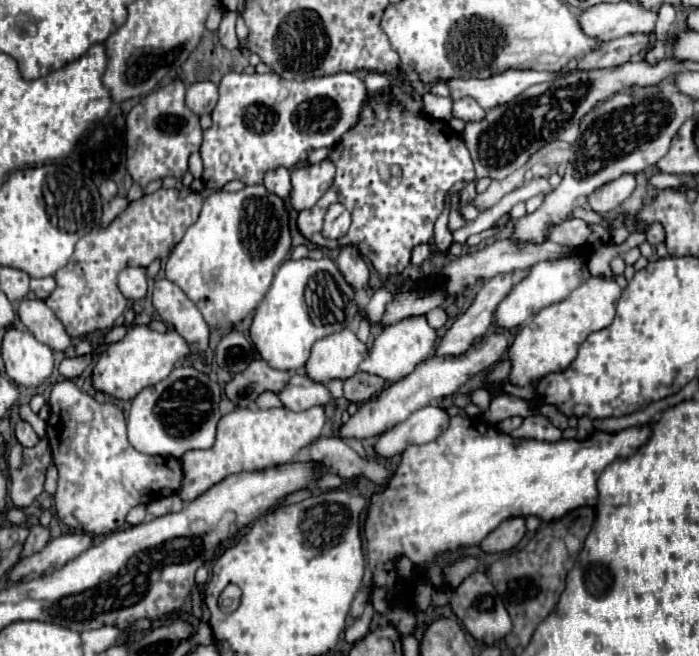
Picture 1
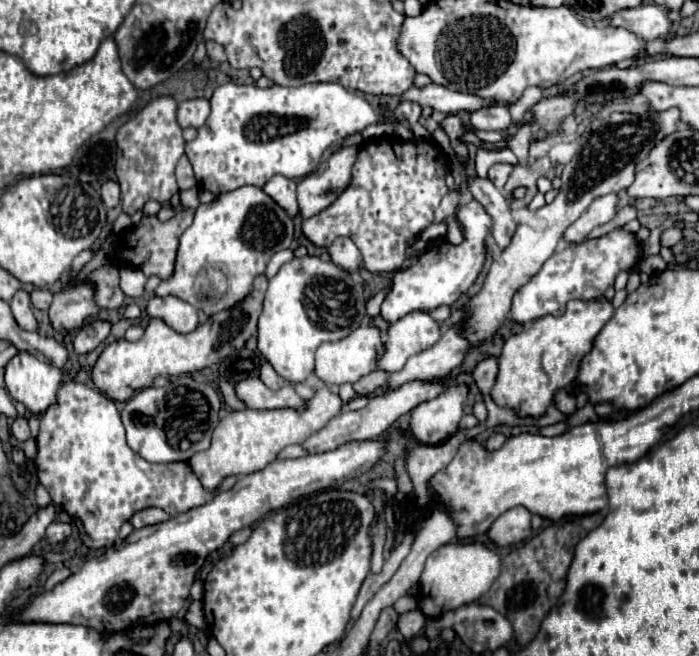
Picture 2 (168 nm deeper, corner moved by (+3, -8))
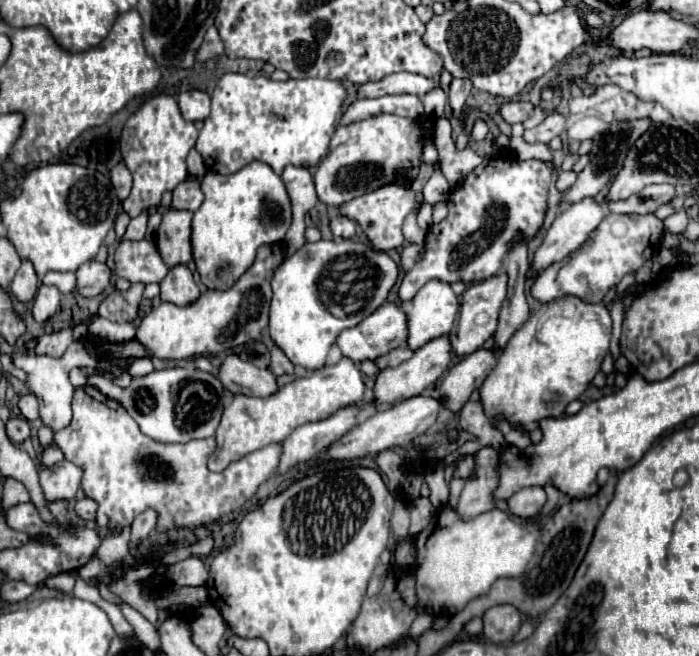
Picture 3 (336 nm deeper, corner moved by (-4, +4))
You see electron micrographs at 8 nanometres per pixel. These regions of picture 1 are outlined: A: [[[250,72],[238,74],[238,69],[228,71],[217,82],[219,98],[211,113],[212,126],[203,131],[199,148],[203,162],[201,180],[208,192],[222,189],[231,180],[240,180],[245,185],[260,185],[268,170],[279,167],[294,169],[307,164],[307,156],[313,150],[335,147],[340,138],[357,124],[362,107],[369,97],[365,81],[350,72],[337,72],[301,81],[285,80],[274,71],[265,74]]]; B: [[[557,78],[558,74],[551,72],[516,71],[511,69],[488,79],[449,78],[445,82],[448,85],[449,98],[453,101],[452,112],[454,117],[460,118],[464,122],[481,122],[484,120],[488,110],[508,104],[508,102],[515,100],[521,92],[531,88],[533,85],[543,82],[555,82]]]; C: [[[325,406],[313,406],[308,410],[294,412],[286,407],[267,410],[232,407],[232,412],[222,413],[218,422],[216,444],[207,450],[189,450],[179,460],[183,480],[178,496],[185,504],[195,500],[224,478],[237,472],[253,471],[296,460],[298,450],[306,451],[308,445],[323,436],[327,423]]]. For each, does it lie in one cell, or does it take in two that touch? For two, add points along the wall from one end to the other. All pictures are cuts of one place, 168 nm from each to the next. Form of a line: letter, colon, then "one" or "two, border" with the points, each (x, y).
A: one
B: two, border (453, 101), (460, 97), (469, 96), (486, 111)
C: one

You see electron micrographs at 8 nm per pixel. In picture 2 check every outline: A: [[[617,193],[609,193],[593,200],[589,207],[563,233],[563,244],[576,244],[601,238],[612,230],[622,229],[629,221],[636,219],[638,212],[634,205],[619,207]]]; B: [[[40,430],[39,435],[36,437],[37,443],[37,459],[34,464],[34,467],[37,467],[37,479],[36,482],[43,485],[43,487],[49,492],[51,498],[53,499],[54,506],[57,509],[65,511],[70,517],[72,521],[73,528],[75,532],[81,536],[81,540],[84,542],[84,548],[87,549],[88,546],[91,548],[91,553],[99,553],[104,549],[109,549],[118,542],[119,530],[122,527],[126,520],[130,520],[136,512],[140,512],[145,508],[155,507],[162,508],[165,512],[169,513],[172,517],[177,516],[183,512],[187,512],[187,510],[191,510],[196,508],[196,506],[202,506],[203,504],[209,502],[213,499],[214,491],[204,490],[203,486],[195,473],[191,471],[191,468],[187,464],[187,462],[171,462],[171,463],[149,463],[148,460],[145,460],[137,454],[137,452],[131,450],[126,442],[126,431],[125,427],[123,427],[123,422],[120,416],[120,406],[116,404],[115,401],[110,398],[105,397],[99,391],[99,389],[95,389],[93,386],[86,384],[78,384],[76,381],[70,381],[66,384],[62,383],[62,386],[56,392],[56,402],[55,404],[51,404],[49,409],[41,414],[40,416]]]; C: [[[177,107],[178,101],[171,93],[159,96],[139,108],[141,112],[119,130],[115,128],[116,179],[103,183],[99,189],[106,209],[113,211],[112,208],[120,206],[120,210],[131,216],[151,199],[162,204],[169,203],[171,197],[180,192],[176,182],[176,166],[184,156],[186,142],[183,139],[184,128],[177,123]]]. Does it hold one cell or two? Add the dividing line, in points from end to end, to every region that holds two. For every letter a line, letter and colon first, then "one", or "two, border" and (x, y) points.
A: two, border (620, 208), (611, 219), (597, 225), (585, 237), (586, 239)
B: one
C: two, border (115, 179), (119, 184), (120, 206)

